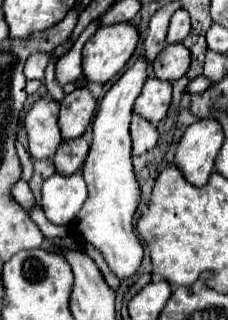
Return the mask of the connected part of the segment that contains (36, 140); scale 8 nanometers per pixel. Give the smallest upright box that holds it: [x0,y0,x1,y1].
[24,95,62,159]

